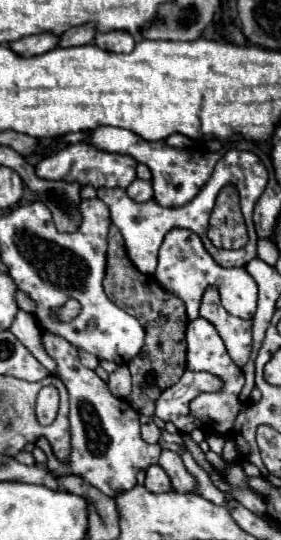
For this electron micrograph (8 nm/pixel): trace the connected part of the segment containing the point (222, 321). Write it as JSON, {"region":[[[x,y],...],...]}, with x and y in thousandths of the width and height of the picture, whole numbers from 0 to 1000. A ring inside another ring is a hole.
{"region":[[[769,533],[733,537],[712,567],[712,585],[762,600],[783,626],[804,633],[819,663],[847,681],[861,681],[897,652],[897,596],[811,581],[783,563]]]}

